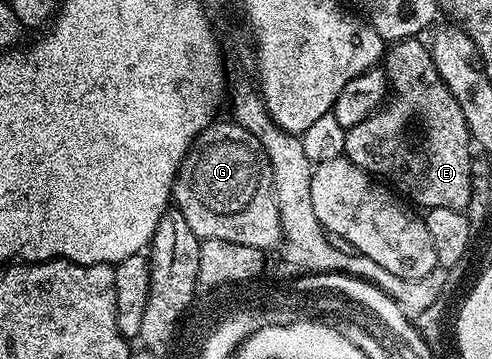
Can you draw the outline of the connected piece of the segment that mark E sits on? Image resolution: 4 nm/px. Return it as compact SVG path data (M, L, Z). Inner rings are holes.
M420 38L402 40L387 49L382 67L388 73L392 93L371 116L347 129L343 155L369 176L387 182L413 205L421 204L424 210L445 207L464 212L470 202L474 145L468 134L466 118L462 118L462 106L455 101L446 82L442 82L429 45L422 41Z

